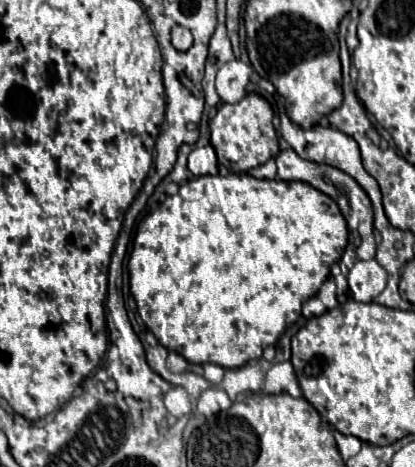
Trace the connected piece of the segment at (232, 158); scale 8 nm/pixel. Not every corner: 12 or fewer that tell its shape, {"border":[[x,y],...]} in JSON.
{"border":[[219,105],[211,145],[235,173],[277,157],[271,105]]}

